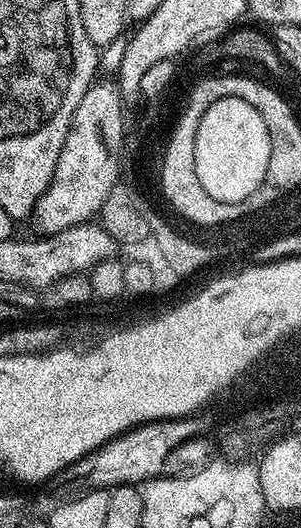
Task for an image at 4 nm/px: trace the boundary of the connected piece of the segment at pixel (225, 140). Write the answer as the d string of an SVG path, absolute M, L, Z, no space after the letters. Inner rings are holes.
M219 97L201 115L201 123L195 132L193 159L197 163L197 179L213 198L225 203L237 203L257 191L266 182L269 167L271 140L267 121L261 119L261 111L245 99Z

